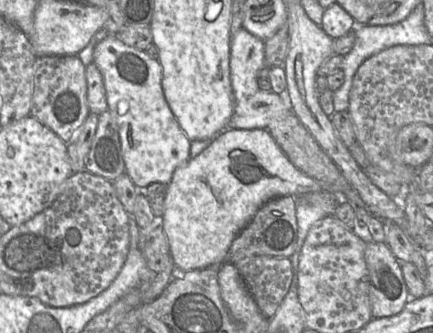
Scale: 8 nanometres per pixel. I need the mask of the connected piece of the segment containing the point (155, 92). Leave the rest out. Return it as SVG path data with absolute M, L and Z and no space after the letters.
M114 34L108 35L97 43L93 52L93 62L103 76L108 110L118 127L125 173L137 187L147 188L156 182L168 186L174 171L190 160L191 141L179 126L165 99L162 89L161 64L144 50L124 44Z

